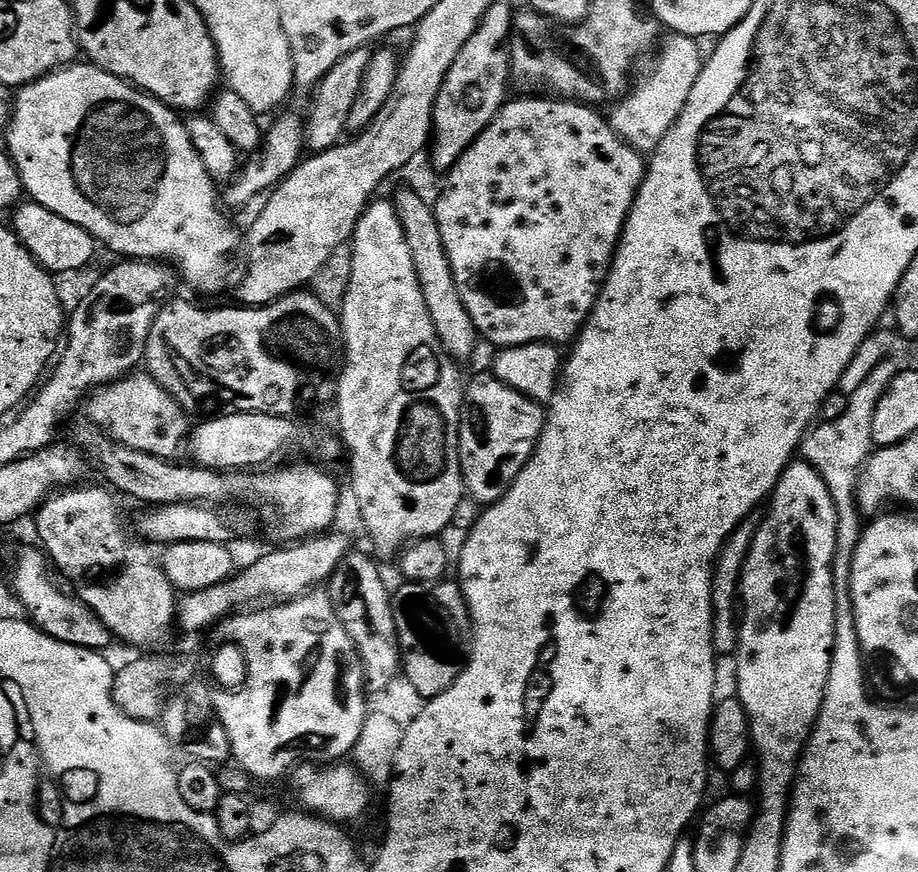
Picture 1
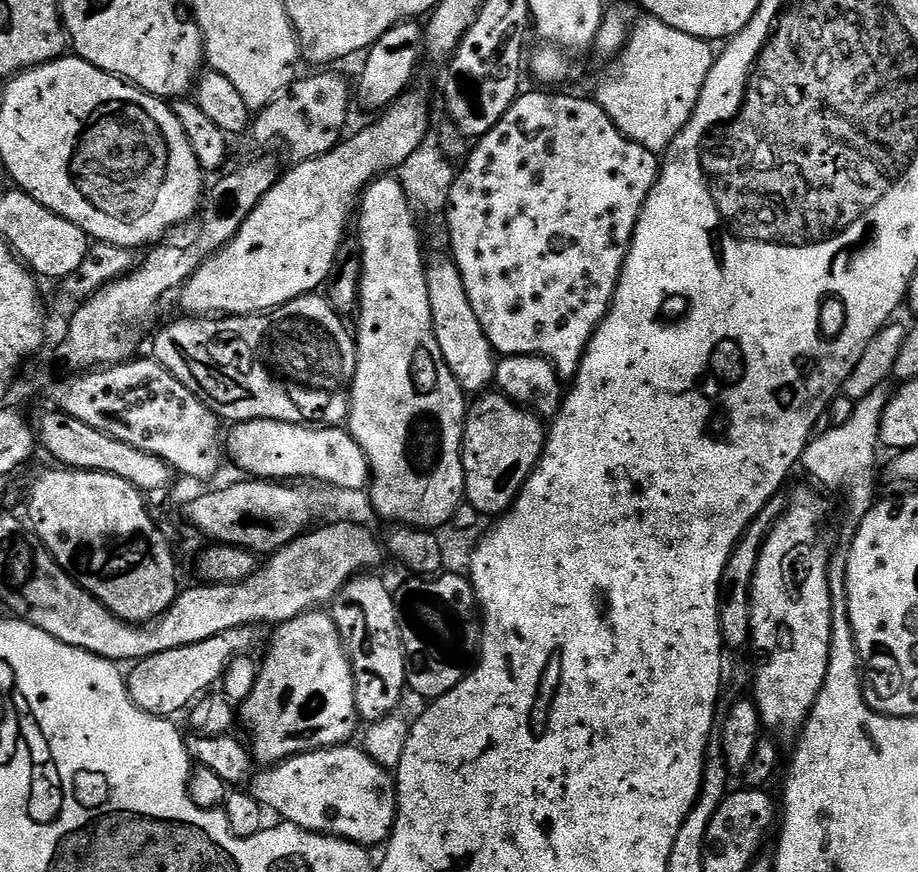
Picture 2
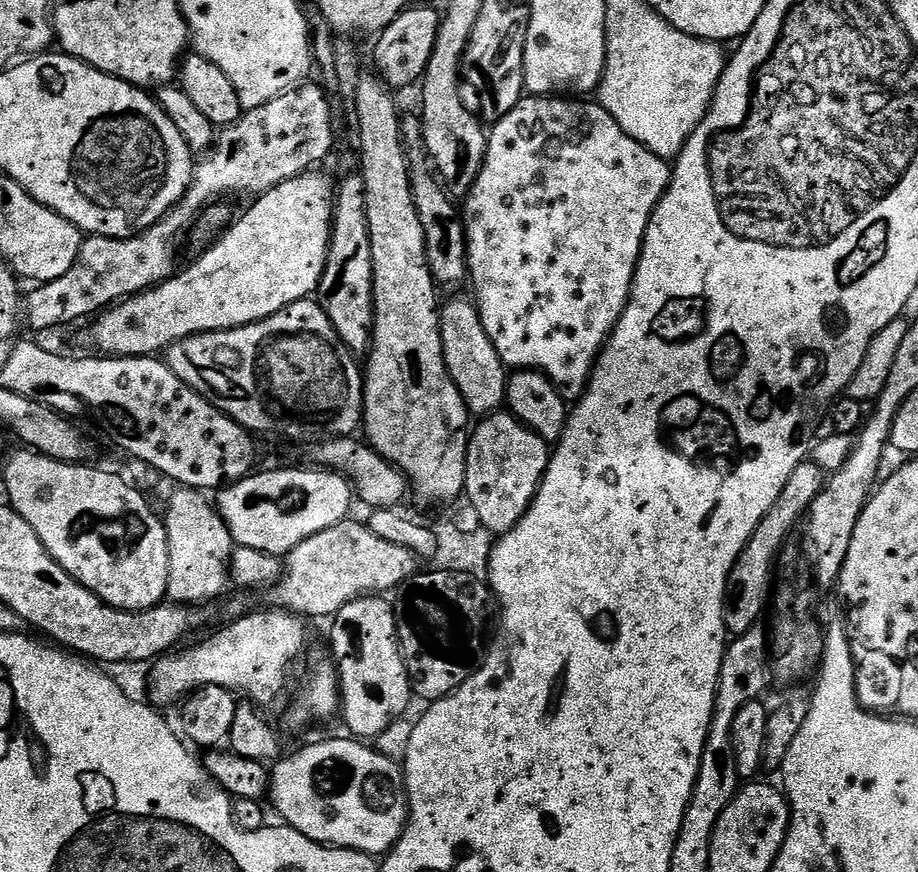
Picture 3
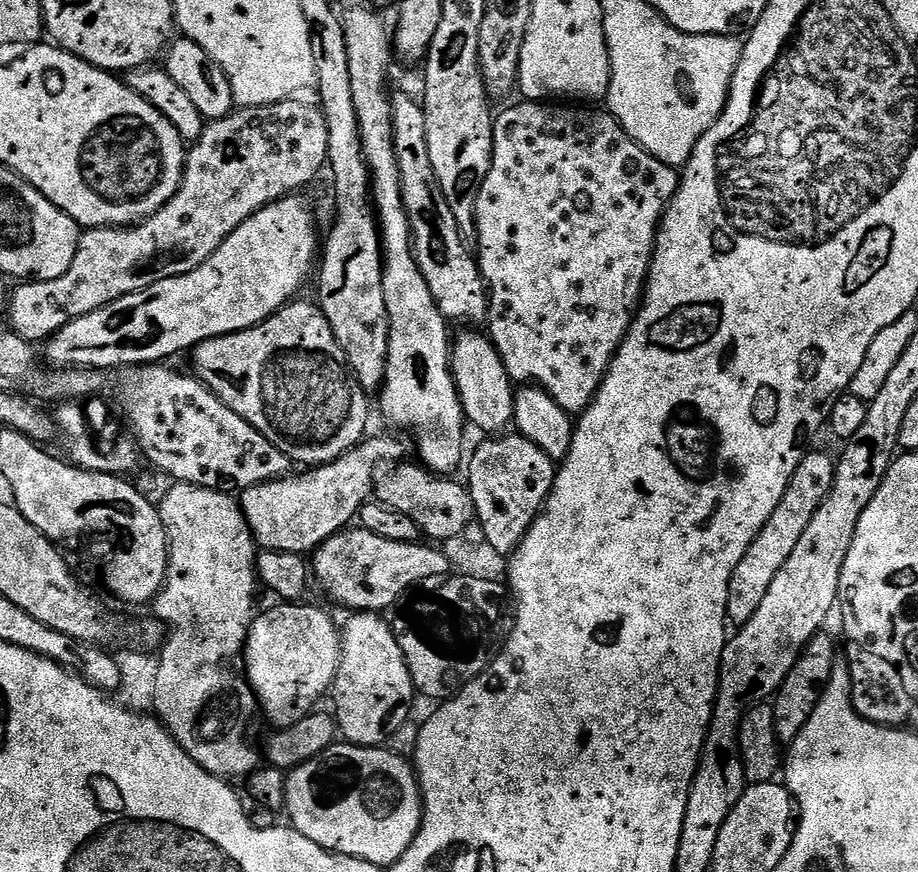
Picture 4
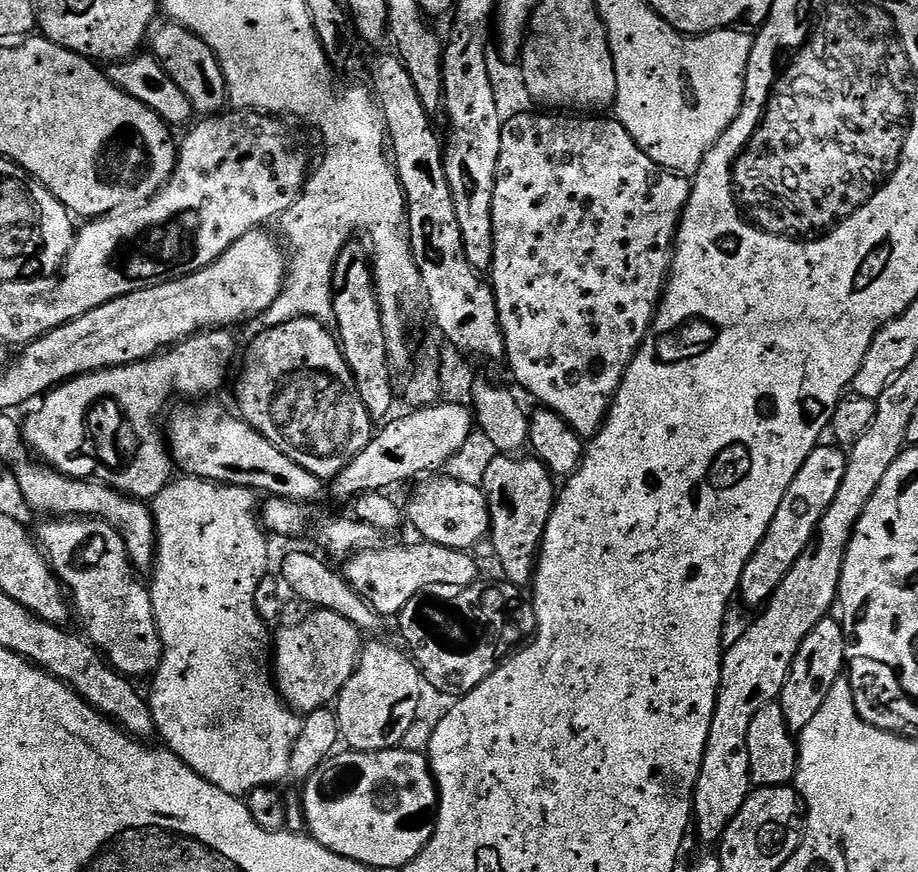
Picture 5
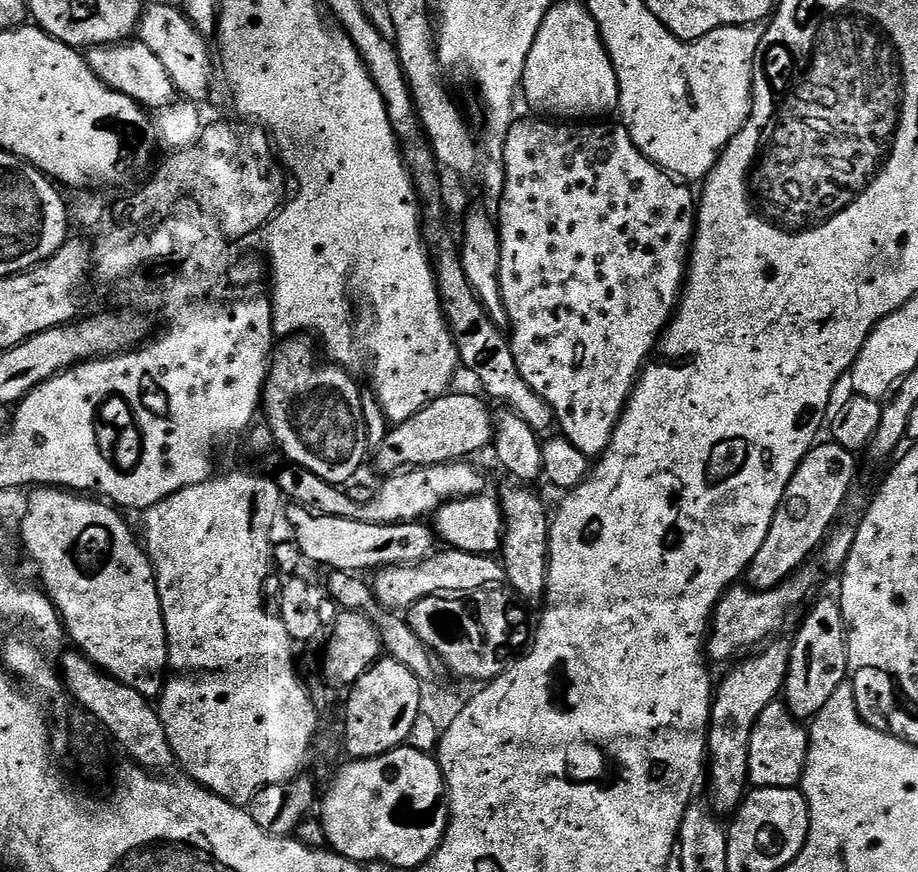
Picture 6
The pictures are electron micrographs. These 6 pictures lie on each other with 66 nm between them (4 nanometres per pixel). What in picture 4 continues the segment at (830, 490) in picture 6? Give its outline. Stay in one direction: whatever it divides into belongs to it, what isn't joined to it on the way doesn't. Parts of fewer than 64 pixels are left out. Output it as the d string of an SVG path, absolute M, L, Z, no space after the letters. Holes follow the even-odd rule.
M805 451L802 462L798 462L798 470L794 470L794 478L790 478L786 494L782 494L782 502L778 502L778 510L774 510L770 522L762 526L758 538L754 538L750 550L746 550L742 562L738 562L738 567L730 578L728 619L733 625L739 626L754 618L758 606L762 606L762 598L766 598L766 590L770 590L770 582L774 582L778 570L786 566L786 558L794 554L798 538L802 538L806 526L810 526L814 510L818 510L826 494L830 494L836 473L836 460L824 452L812 451Z

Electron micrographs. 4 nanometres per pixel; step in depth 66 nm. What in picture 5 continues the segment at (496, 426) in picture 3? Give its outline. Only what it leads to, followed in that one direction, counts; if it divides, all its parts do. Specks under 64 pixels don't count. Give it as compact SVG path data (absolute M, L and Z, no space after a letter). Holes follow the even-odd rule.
M496 454L493 455L493 460L489 462L484 468L484 480L482 479L482 487L484 490L484 497L488 503L488 513L490 514L490 522L492 523L490 529L490 545L492 549L496 551L495 559L500 562L500 568L504 571L503 579L507 583L515 584L517 586L528 586L531 585L532 577L536 570L536 558L540 551L540 542L544 539L544 531L548 525L548 519L552 513L552 505L554 503L554 497L557 495L558 488L557 485L552 485L552 480L554 481L553 473L549 472L548 468L544 465L543 460L537 460L535 458L529 458L529 460L516 460L520 458L513 458L508 454Z

